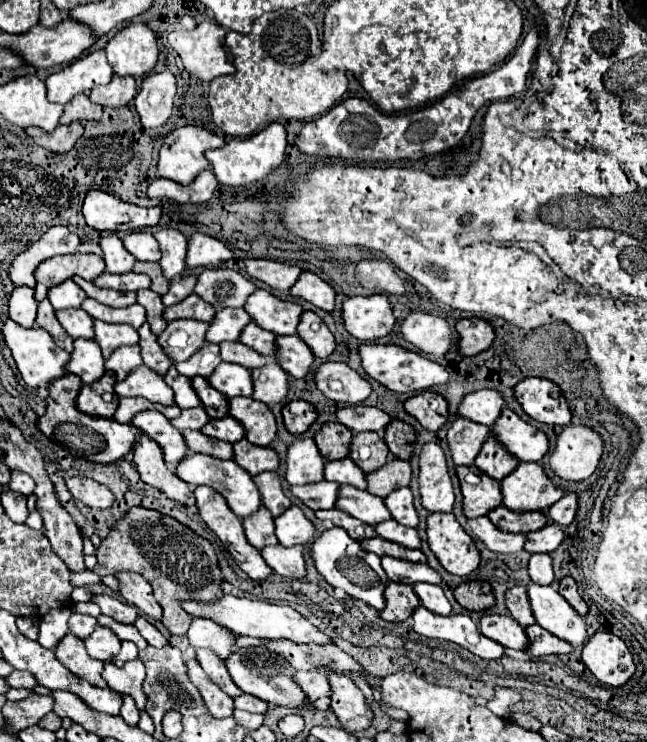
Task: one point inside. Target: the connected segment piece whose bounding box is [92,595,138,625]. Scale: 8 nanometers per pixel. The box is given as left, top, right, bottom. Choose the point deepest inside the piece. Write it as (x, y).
(119, 611)

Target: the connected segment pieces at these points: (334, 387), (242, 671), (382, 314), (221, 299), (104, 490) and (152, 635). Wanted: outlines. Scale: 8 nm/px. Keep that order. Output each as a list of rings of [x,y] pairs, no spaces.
[[[322,363],[314,373],[316,387],[332,401],[358,405],[370,395],[370,383],[346,363]]]
[[[246,647],[238,649],[226,659],[226,667],[230,669],[232,681],[248,695],[254,695],[268,705],[276,707],[288,707],[288,709],[314,709],[312,703],[308,701],[306,693],[300,689],[300,685],[294,681],[296,669],[280,655],[270,653],[266,647]]]
[[[384,295],[346,299],[342,303],[342,321],[346,331],[360,341],[384,337],[392,331],[396,323],[392,315],[392,305]]]
[[[228,267],[206,269],[194,287],[194,293],[214,309],[244,307],[244,301],[256,287],[250,279]]]
[[[70,477],[66,479],[66,485],[68,485],[68,491],[74,495],[74,499],[82,501],[92,509],[108,509],[114,503],[112,491],[94,479]]]
[[[138,617],[136,623],[134,623],[134,627],[148,641],[148,645],[152,645],[152,647],[164,647],[164,645],[168,645],[168,639],[146,617]]]

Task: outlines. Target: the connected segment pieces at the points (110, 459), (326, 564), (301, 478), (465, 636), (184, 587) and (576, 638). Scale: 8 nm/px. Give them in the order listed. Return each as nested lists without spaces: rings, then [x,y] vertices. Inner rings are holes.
[[[66,373],[58,381],[52,381],[48,387],[48,397],[46,397],[46,413],[38,417],[36,427],[52,441],[64,445],[70,451],[82,453],[88,461],[94,463],[114,463],[122,459],[130,449],[134,447],[134,441],[138,437],[138,429],[134,425],[122,425],[116,423],[114,419],[102,419],[102,417],[92,417],[76,407],[76,397],[82,381],[78,377]]]
[[[332,527],[324,533],[320,533],[314,543],[310,545],[310,557],[314,559],[314,565],[318,573],[324,577],[324,581],[332,587],[344,589],[350,597],[356,597],[364,603],[368,603],[374,609],[382,609],[384,599],[382,599],[382,589],[386,589],[388,577],[382,571],[380,557],[374,553],[368,553],[360,547],[358,541],[350,539],[344,529]]]
[[[298,439],[286,451],[286,481],[290,485],[322,481],[324,457],[318,453],[314,439]]]
[[[416,607],[412,613],[412,629],[424,637],[452,641],[482,659],[498,659],[504,655],[502,645],[484,637],[478,625],[468,615],[436,615],[426,607]]]
[[[134,507],[124,519],[120,519],[110,535],[96,549],[98,565],[92,569],[96,575],[114,575],[120,569],[142,573],[152,589],[154,597],[162,607],[162,625],[172,635],[186,635],[190,627],[190,617],[178,609],[178,597],[190,597],[196,601],[208,601],[210,597],[220,597],[222,573],[218,569],[218,559],[212,545],[198,537],[194,531],[184,527],[172,517],[144,507]]]
[[[530,583],[528,601],[534,621],[542,629],[546,629],[562,641],[568,641],[574,647],[580,647],[588,641],[584,619],[578,617],[578,613],[574,613],[570,605],[566,605],[566,599],[552,585],[540,587]]]

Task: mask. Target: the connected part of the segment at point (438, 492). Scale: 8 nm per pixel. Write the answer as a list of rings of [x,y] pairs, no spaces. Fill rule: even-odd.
[[[426,443],[420,451],[418,473],[420,503],[430,513],[448,513],[454,505],[452,481],[446,467],[444,451],[438,443]]]

